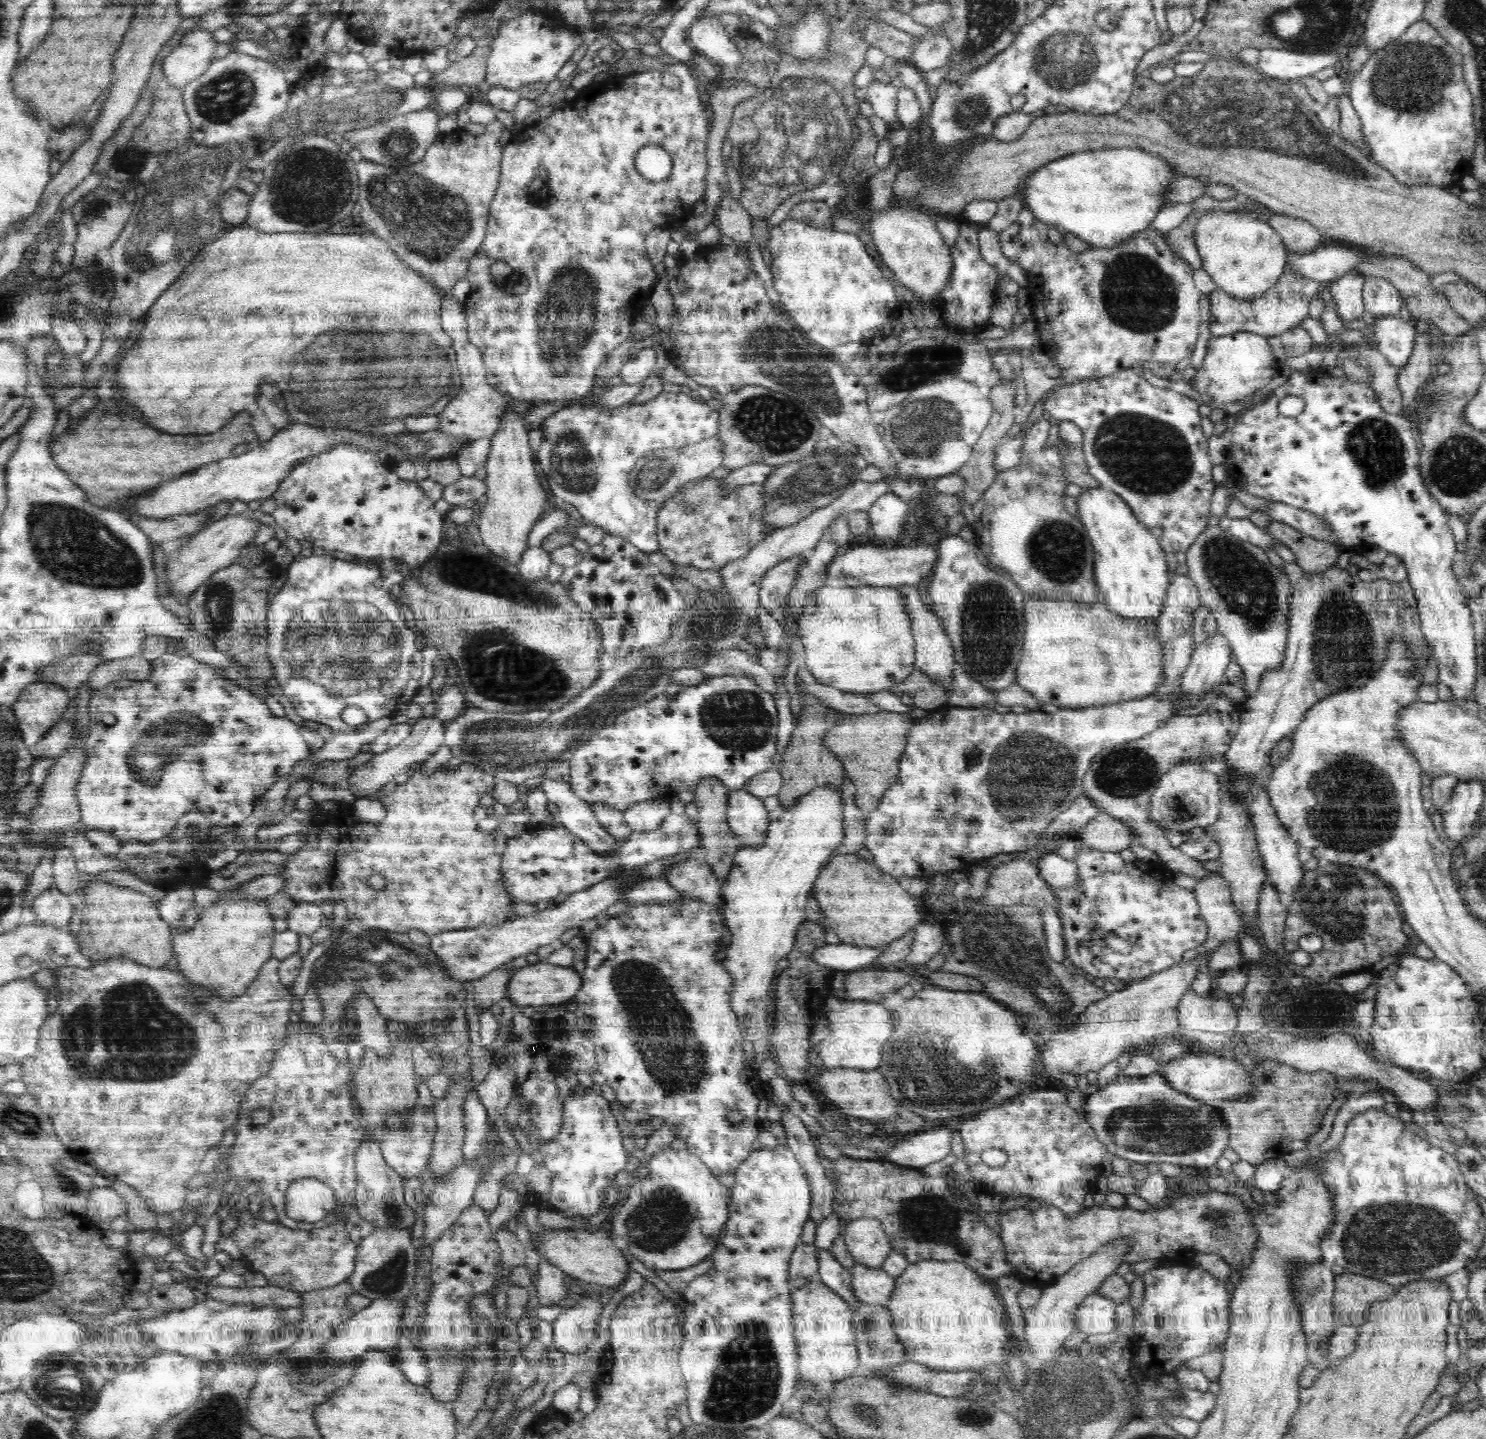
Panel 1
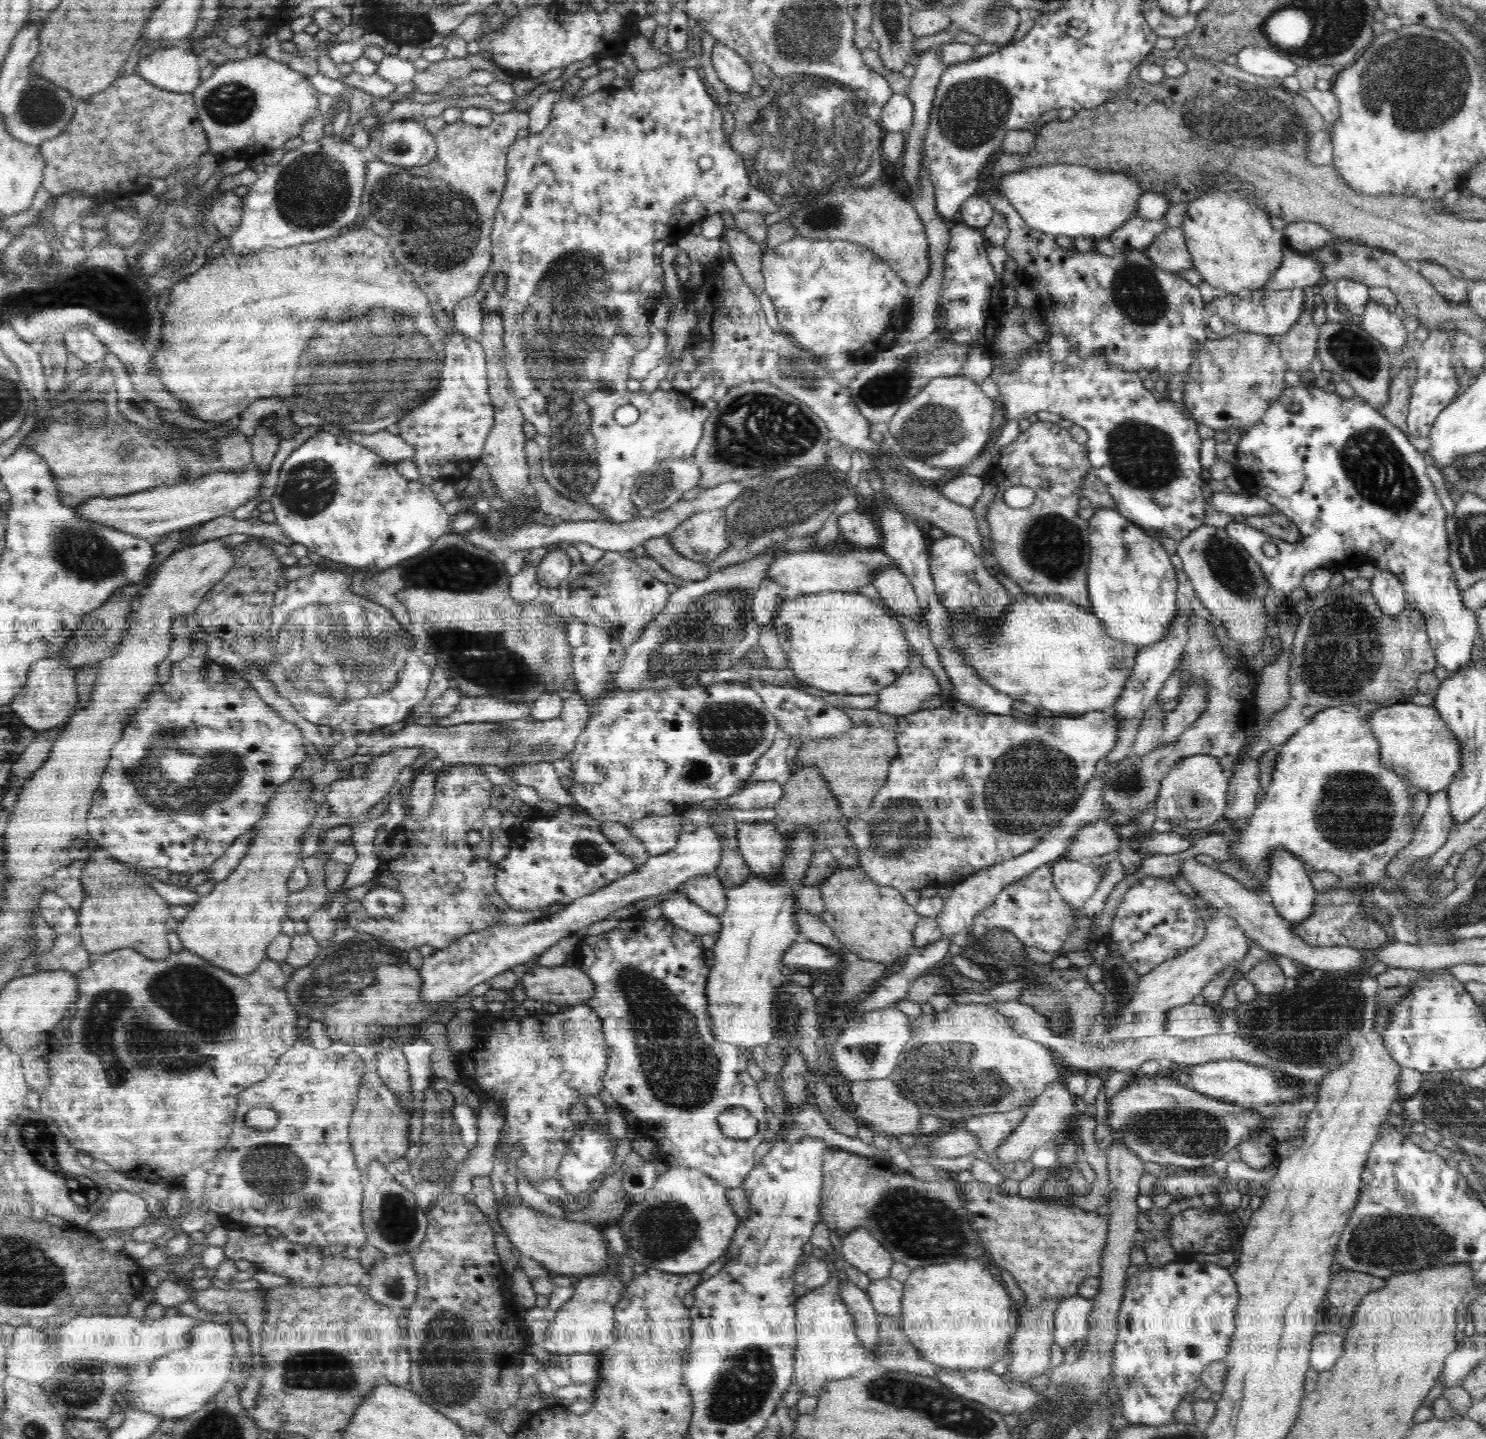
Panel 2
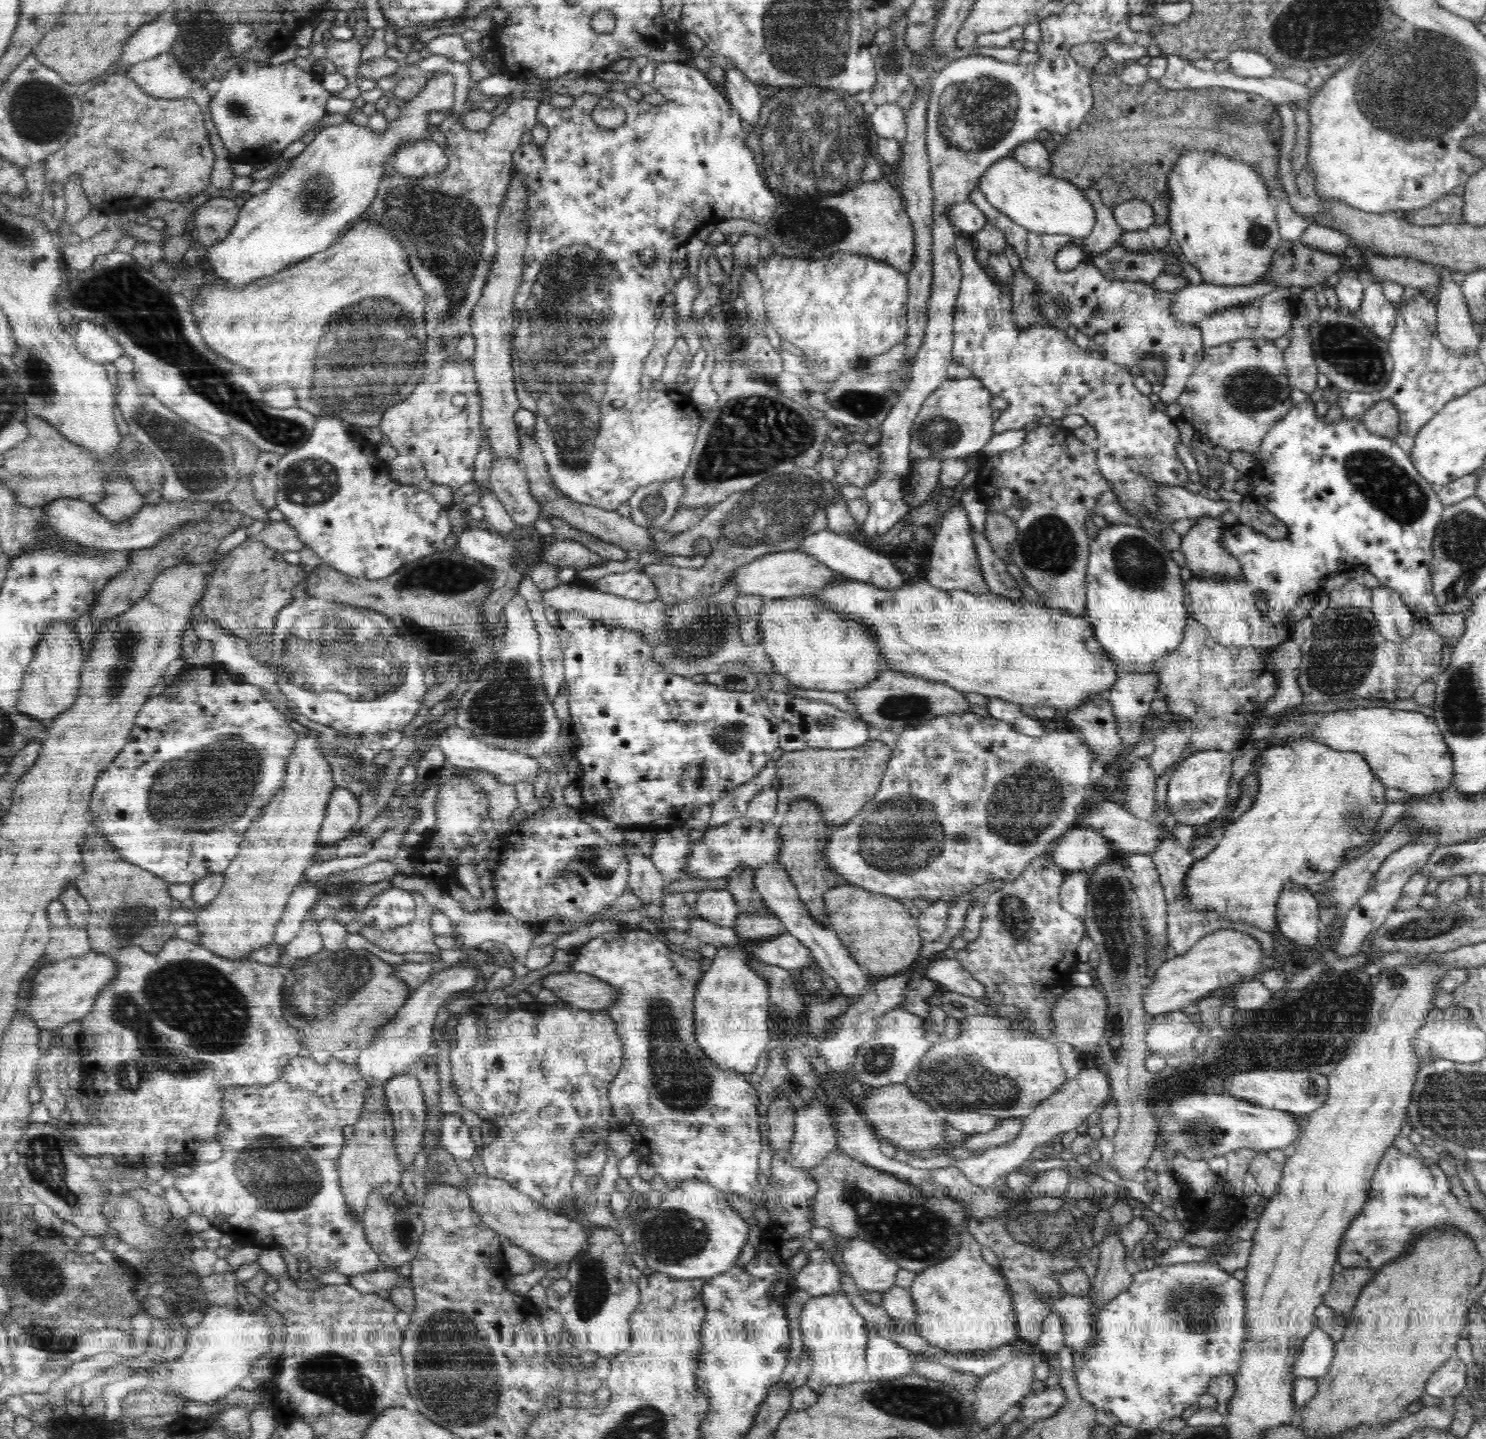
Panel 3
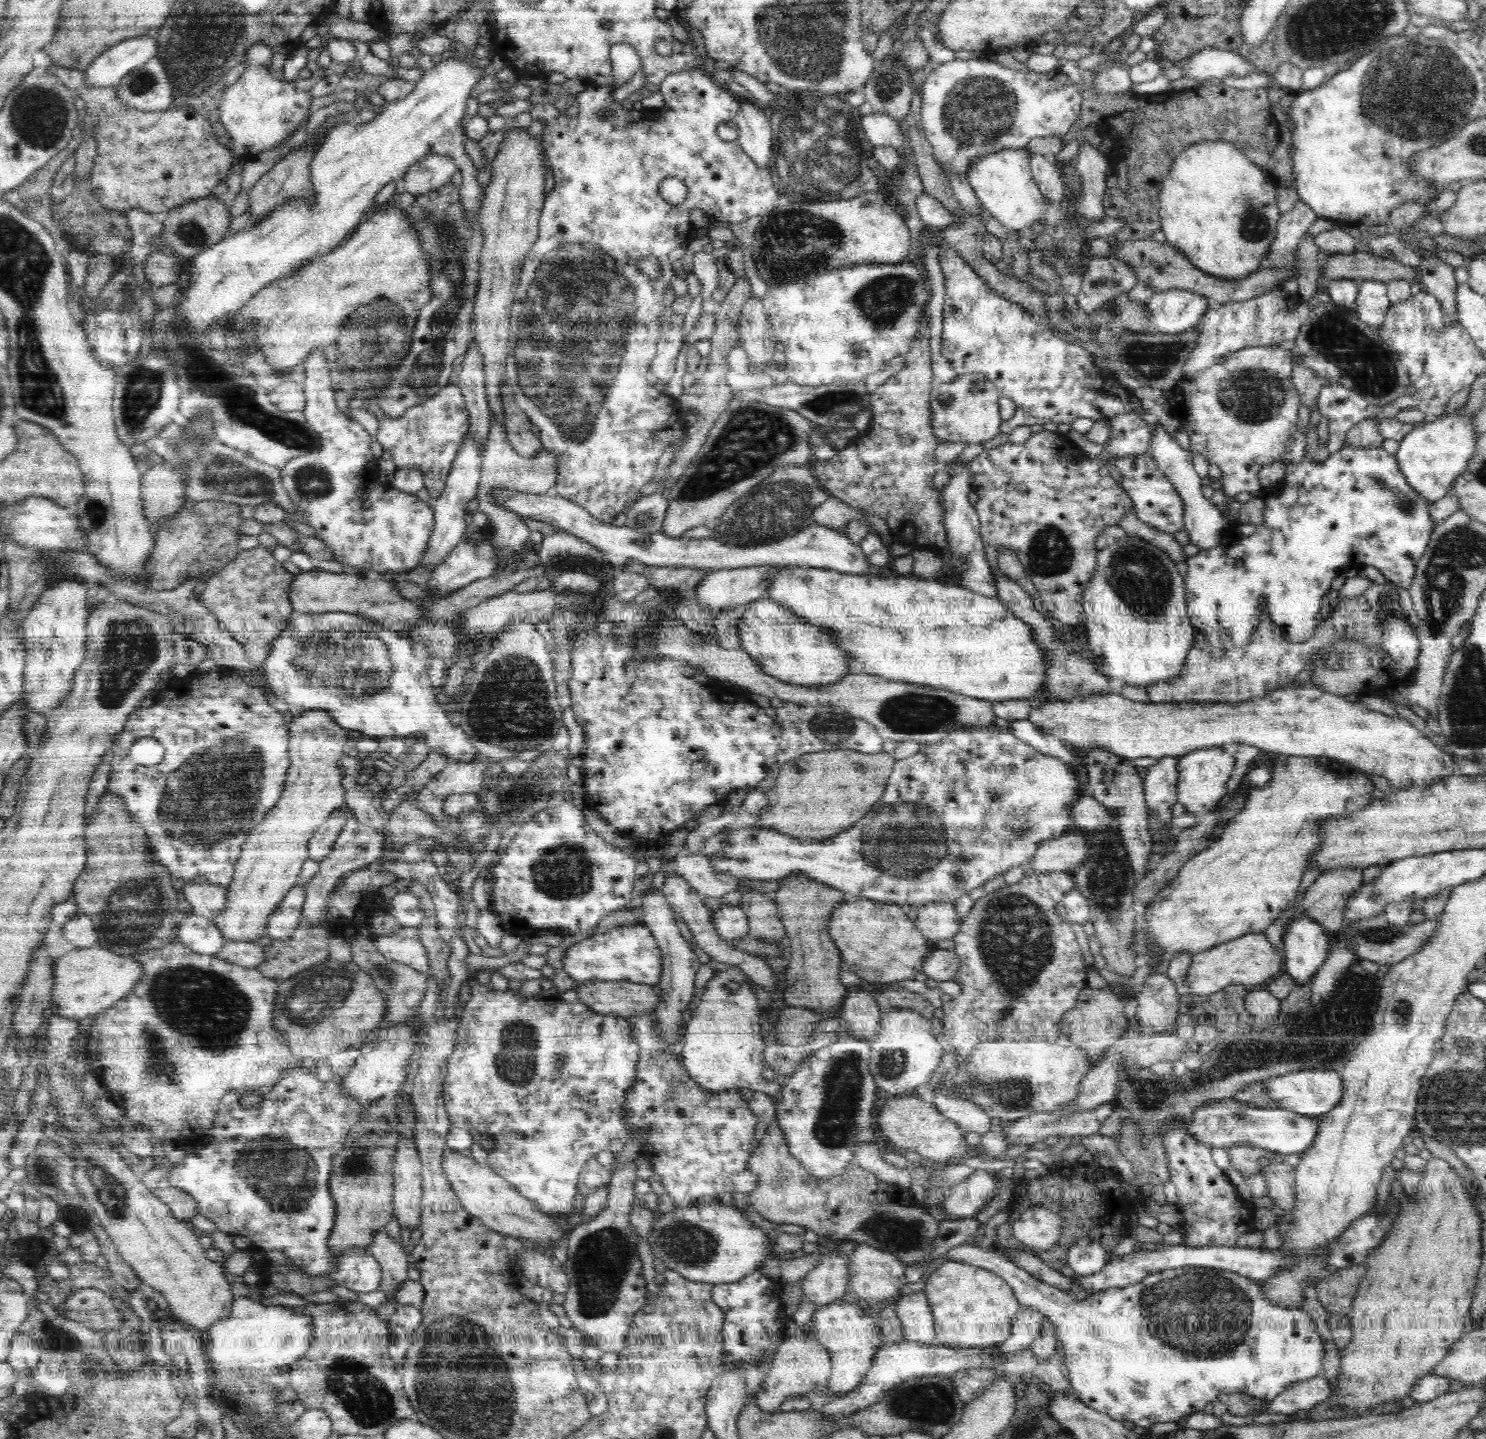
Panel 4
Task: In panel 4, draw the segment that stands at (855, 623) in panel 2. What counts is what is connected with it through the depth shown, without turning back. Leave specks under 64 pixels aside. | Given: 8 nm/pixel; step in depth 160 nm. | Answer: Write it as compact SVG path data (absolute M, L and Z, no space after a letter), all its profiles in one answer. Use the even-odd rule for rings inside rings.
M765 597L745 603L737 629L740 648L758 661L766 674L792 686L834 684L849 673L852 658L835 645L832 629L804 622L779 602Z

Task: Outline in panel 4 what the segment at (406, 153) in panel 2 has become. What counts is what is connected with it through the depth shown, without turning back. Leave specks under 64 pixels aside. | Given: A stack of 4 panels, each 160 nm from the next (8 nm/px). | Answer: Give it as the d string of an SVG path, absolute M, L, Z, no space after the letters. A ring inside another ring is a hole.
M426 154L404 174L402 188L414 196L430 194L432 190L448 184L456 169L456 163L449 156Z

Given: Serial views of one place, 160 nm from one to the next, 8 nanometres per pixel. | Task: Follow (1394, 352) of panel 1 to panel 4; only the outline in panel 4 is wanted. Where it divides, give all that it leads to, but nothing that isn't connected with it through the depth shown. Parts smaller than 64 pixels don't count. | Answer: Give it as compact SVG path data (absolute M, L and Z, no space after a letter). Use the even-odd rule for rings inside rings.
M1368 279L1361 281L1354 309L1362 322L1377 328L1384 322L1390 305L1385 282Z

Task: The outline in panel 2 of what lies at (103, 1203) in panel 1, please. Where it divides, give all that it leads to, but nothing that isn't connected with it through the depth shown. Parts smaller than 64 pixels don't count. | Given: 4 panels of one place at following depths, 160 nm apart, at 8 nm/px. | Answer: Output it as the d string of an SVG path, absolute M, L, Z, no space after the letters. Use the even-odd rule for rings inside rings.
M125 1191L113 1192L113 1196L104 1202L100 1212L87 1225L88 1232L95 1234L100 1230L127 1230L147 1224L149 1221L146 1201Z

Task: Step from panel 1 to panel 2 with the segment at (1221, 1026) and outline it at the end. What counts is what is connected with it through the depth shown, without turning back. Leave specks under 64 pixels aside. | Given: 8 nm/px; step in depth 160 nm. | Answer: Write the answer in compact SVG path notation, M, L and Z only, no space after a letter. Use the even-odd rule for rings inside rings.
M1188 1003L1170 1009L1165 1014L1165 1025L1161 1034L1184 1040L1216 1035L1220 1032L1221 1014L1218 1007Z

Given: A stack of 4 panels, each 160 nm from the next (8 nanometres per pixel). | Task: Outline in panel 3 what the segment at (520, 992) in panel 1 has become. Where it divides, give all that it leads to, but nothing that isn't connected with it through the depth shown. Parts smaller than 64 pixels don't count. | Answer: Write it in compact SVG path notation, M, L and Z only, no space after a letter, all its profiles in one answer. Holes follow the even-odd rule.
M560 972L548 975L542 980L542 988L548 988L557 996L558 1000L563 1000L582 1010L607 1011L610 1006L616 1004L616 989L612 989L612 986L609 986L606 982L587 973Z

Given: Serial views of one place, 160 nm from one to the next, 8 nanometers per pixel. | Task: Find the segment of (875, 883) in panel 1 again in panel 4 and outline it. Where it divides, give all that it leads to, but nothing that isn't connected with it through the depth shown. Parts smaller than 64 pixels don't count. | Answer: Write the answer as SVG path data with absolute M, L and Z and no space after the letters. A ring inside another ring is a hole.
M860 898L852 903L844 901L833 911L829 922L829 934L841 954L841 961L848 967L848 971L857 975L861 981L885 984L917 980L924 976L923 963L930 953L928 950L930 944L916 924L909 920L902 905Z

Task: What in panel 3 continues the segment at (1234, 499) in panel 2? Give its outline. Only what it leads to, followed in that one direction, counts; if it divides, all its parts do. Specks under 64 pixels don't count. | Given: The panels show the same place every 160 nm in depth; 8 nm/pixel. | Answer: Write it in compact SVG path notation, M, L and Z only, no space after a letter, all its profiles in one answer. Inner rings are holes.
M1160 486L1158 495L1159 520L1162 525L1169 525L1184 518L1218 517L1231 511L1225 500L1211 501L1199 493L1192 493L1185 487Z

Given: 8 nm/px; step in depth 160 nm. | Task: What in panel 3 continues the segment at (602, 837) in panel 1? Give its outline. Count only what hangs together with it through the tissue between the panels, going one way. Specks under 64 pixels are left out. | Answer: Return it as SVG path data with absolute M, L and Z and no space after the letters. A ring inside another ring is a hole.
M452 725L442 735L439 735L438 743L435 744L435 747L442 749L442 754L445 756L445 764L449 764L450 767L460 766L465 769L488 771L495 774L500 781L508 784L514 784L521 780L532 781L532 784L534 784L537 780L536 776L540 763L536 761L536 758L483 743L465 729L455 725Z

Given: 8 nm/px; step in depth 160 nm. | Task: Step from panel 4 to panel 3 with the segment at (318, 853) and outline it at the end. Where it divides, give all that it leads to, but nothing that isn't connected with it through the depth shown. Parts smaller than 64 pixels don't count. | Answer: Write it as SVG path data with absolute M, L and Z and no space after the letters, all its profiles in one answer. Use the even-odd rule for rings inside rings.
M334 786L325 819L319 832L319 844L333 845L338 840L345 840L352 826L360 816L359 800L347 788Z

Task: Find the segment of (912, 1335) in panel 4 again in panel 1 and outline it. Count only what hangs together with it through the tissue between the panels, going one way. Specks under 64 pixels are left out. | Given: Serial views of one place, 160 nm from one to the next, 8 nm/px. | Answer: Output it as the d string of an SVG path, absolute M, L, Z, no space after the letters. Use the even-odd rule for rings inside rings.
M855 1263L850 1268L852 1289L862 1303L886 1307L894 1292L895 1277L882 1269Z

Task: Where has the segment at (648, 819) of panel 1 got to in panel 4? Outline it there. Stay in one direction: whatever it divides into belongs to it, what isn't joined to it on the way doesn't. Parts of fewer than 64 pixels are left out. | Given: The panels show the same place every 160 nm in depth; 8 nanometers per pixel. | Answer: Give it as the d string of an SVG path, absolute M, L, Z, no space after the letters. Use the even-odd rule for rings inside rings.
M685 844L673 858L671 865L662 868L662 872L682 875L694 890L708 898L721 899L736 890L743 894L748 888L742 886L736 877L716 869L710 857L702 854L689 854L685 849Z

